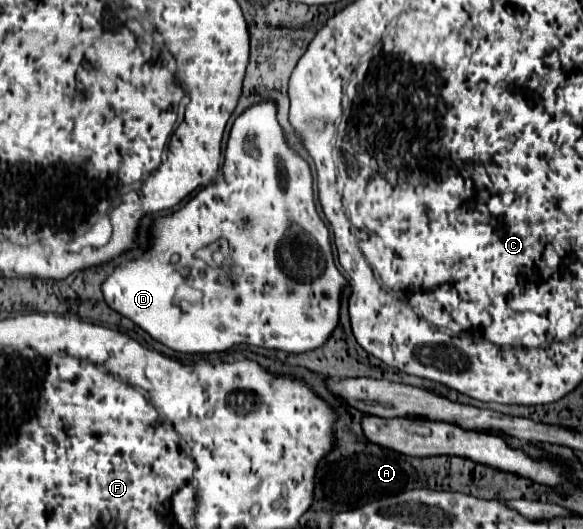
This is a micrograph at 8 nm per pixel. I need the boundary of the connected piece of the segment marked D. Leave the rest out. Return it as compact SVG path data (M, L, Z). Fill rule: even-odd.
M262 101L234 121L224 151L222 181L200 189L180 211L156 219L146 255L116 267L104 281L102 291L106 303L114 311L128 317L174 351L212 353L246 343L302 353L324 345L338 325L340 291L344 283L346 279L334 265L328 227L320 221L314 207L310 167L302 157L288 149L272 101ZM208 247L214 247L214 253L200 253ZM154 251L166 259L154 255ZM200 265L204 267L202 275L198 275ZM190 283L198 283L198 291L202 291L200 301L178 301L176 289Z

